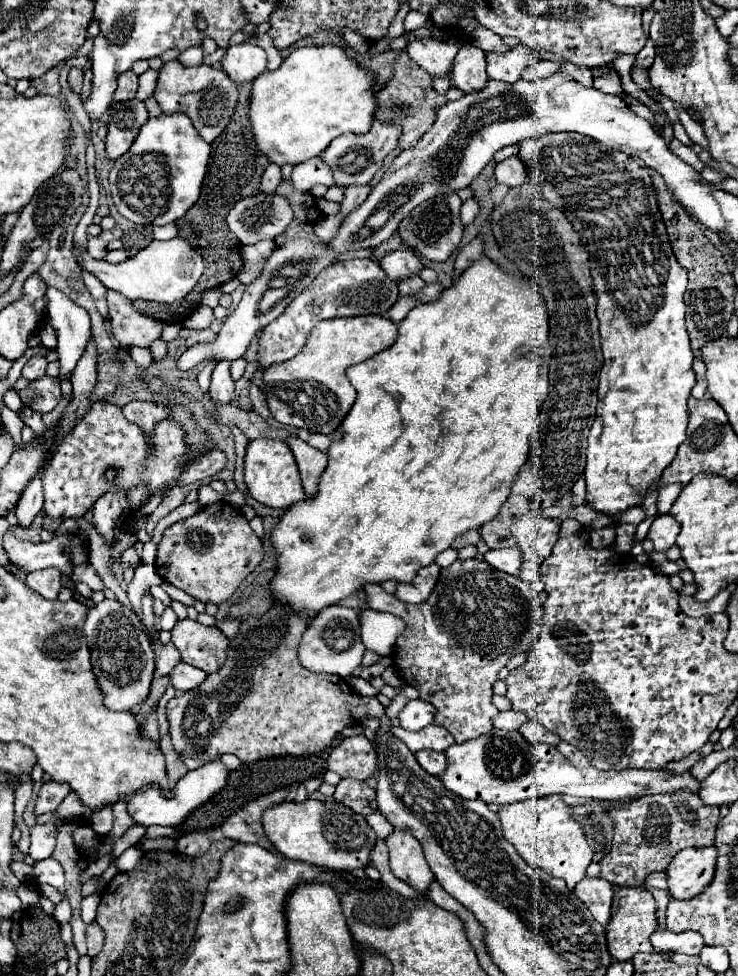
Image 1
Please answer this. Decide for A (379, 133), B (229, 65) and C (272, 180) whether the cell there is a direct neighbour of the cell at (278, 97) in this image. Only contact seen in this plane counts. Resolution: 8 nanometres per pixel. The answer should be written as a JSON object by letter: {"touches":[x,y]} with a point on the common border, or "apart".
{"A":{"touches":[348,132]},"B":{"touches":[258,75]},"C":{"touches":[274,163]}}

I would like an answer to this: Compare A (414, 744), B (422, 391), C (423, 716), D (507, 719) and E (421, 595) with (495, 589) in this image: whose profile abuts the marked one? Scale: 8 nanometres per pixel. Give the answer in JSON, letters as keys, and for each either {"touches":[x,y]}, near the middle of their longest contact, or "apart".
{"A":{"touches":[446,731]},"B":{"touches":[371,582]},"C":{"touches":[432,705]},"D":{"touches":[492,718]},"E":{"touches":[433,587]}}

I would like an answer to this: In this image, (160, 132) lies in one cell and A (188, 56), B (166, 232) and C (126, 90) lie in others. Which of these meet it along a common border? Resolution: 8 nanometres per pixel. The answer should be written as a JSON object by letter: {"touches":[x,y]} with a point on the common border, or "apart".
{"A":"apart","B":{"touches":[164,224]},"C":"apart"}

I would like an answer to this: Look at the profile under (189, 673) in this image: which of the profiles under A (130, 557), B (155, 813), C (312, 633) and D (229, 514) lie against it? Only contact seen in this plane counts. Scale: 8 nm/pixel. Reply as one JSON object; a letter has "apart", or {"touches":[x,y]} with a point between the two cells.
{"A":"apart","B":"apart","C":"apart","D":"apart"}

